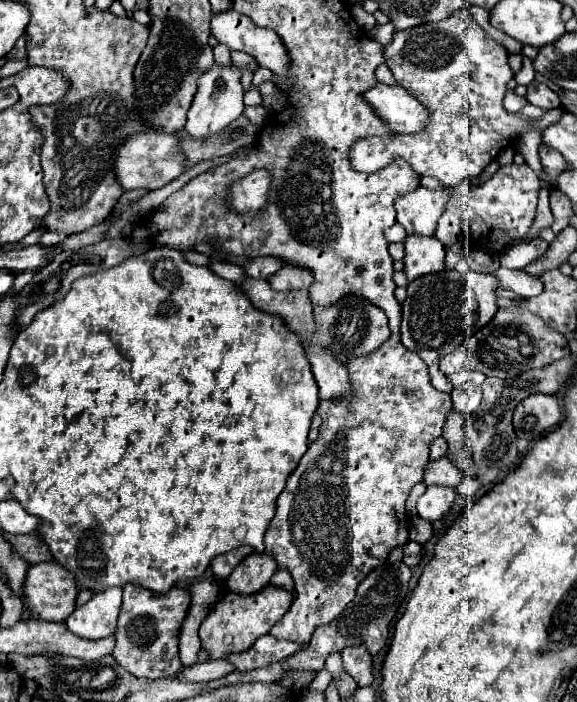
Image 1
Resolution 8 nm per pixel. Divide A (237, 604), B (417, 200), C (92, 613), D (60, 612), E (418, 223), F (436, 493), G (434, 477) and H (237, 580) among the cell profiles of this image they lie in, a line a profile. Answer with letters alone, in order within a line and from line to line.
A
B E
C
D
F
G
H

